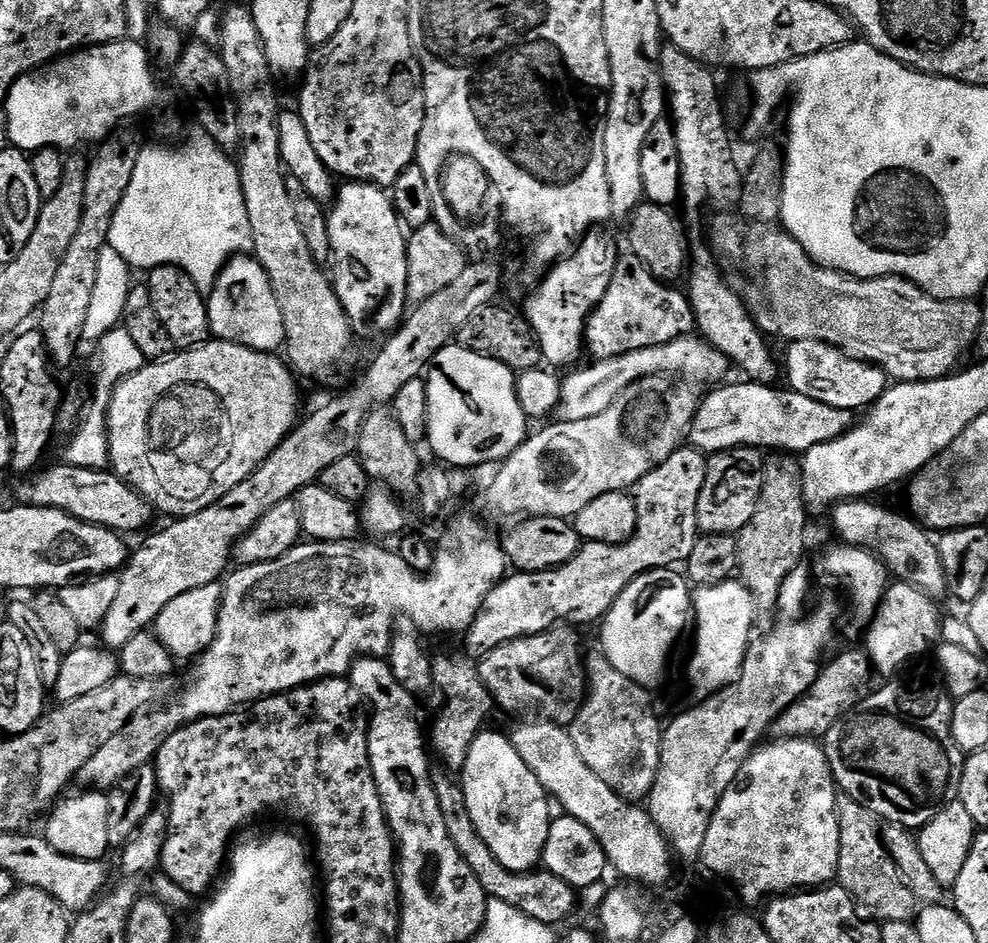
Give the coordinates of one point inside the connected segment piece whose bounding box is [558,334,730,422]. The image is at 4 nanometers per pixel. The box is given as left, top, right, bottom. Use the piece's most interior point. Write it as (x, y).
(584, 395)

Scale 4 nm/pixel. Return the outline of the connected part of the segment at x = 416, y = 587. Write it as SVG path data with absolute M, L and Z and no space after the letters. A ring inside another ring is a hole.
M460 516L449 526L444 548L436 548L434 566L424 575L410 570L399 551L392 549L391 552L376 544L360 543L301 542L285 556L268 564L237 567L237 572L233 571L222 584L224 596L220 600L220 621L214 642L195 661L196 670L188 685L181 690L180 697L178 692L171 702L155 710L141 712L126 722L126 726L122 726L122 730L118 730L118 734L114 734L110 742L106 742L106 746L102 746L102 750L98 750L98 754L82 766L79 783L96 790L113 788L118 781L126 778L126 774L144 764L152 764L162 742L166 742L166 738L182 726L193 724L204 716L225 716L241 706L263 700L265 696L290 692L318 680L347 677L358 657L387 657L392 650L396 615L404 616L400 618L424 634L463 634L480 613L482 602L490 590L510 572L510 561L504 554L501 541L495 540L476 516Z

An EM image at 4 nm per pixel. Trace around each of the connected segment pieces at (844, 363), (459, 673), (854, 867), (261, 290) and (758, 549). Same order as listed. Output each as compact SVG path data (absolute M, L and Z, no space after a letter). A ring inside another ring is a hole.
M793 340L787 348L787 383L791 391L806 394L806 398L814 398L814 402L826 402L826 406L855 413L856 408L864 410L875 404L885 388L889 387L889 377L878 365L867 364L865 360L855 360L854 357L847 356L841 348L835 348L826 342Z
M467 655L461 656L436 656L433 659L433 682L441 688L445 695L443 708L435 713L436 721L430 728L430 748L441 765L449 770L463 769L466 758L470 754L470 746L485 731L484 719L494 709L492 693L488 690L485 677L472 664Z
M853 796L839 797L836 813L840 819L840 871L839 887L846 889L856 902L856 913L863 920L879 922L881 925L890 922L915 921L923 908L929 904L939 904L942 900L940 883L930 874L920 853L917 837L909 829L889 820L881 820L874 810L859 804Z
M251 255L233 256L216 279L216 289L207 297L212 336L217 340L233 340L259 352L279 353L284 348L284 323L272 280Z
M772 454L765 459L764 477L762 478L762 494L758 498L758 506L754 510L754 518L750 518L750 522L746 522L746 526L736 536L736 541L738 542L738 576L743 584L748 587L748 592L752 596L752 603L759 611L761 608L762 611L769 611L769 613L771 613L773 609L775 609L777 598L780 596L782 582L786 582L786 578L789 574L791 574L795 568L801 567L803 561L800 559L804 556L804 535L808 532L808 515L810 515L810 512L804 502L804 483L802 482L802 474L800 473L801 467L801 461L792 454Z

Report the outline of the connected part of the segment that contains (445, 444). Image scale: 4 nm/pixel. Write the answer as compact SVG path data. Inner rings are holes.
M463 346L444 347L433 357L426 369L426 444L432 447L433 454L440 459L437 461L456 470L474 468L478 464L496 466L524 444L530 435L530 418L518 400L516 377L517 373L495 356L484 356Z

